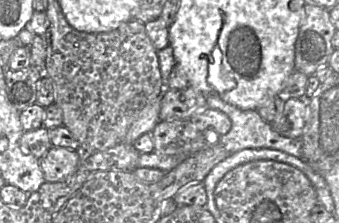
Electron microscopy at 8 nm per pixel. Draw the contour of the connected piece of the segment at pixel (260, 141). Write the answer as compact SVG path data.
M207 95L206 99L207 108L224 112L231 120L230 131L217 139L217 143L230 154L246 148L268 148L302 157L301 139L282 136L258 114L257 110L240 109L214 95Z

